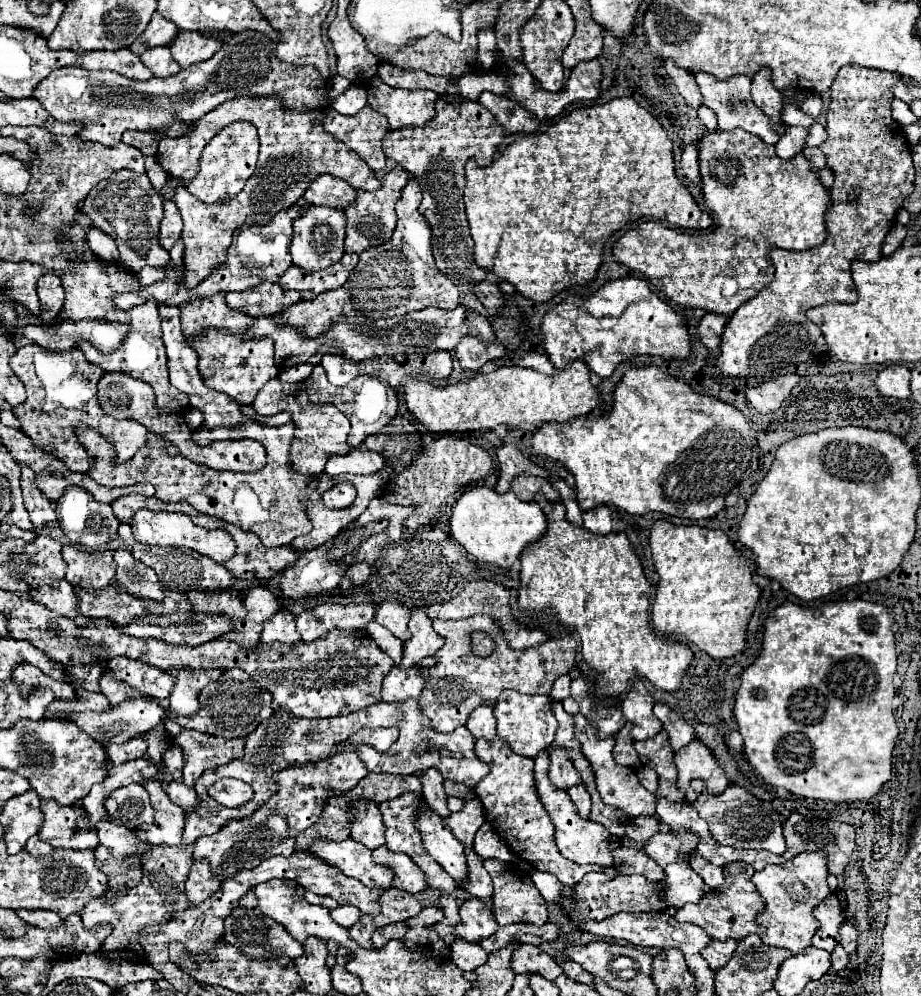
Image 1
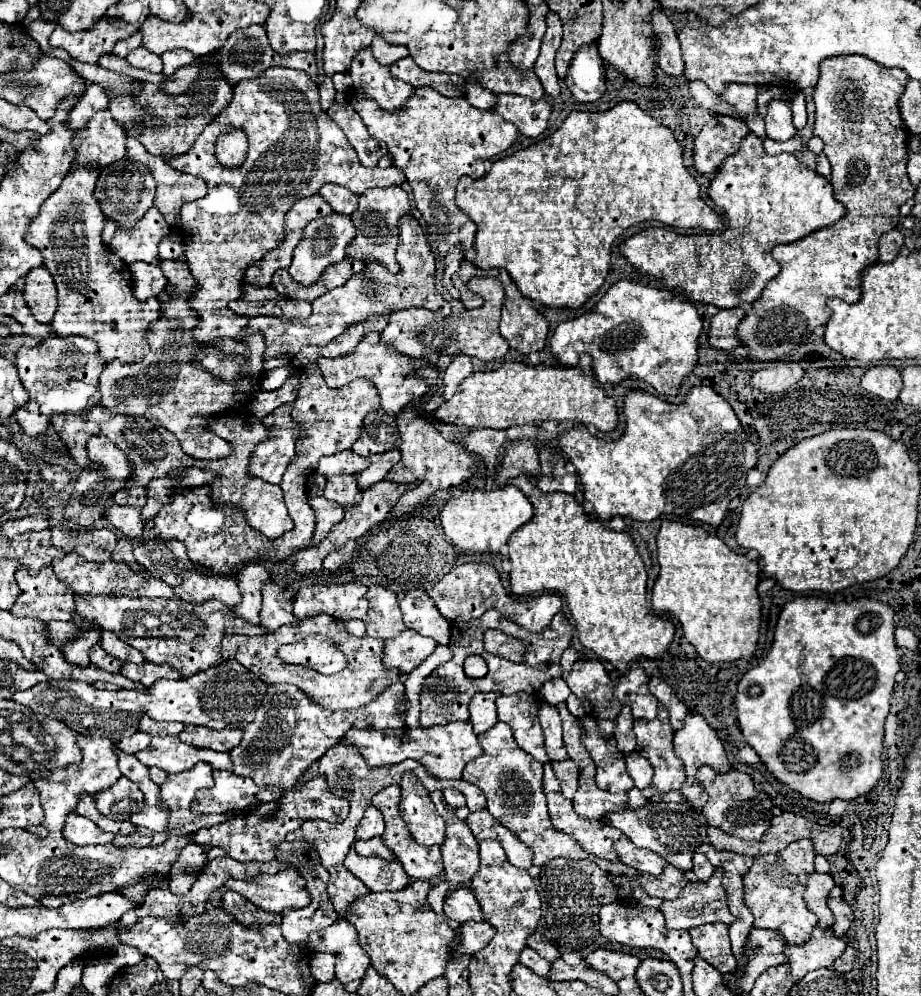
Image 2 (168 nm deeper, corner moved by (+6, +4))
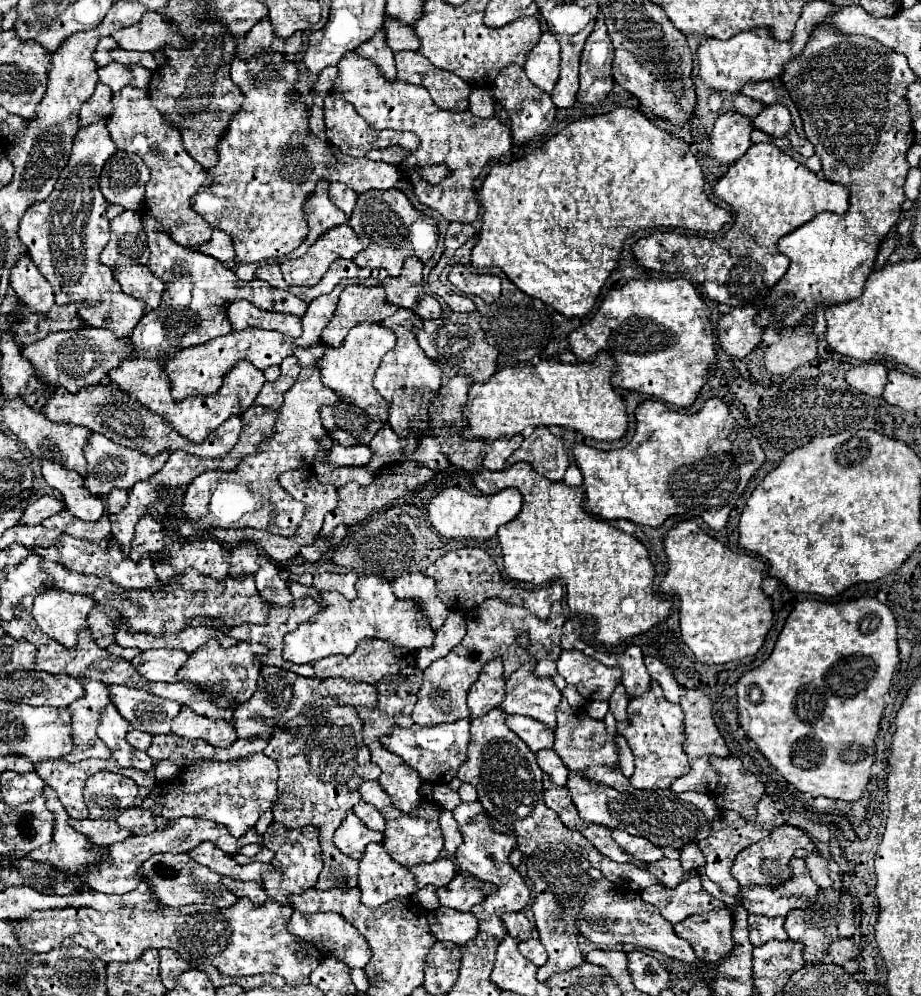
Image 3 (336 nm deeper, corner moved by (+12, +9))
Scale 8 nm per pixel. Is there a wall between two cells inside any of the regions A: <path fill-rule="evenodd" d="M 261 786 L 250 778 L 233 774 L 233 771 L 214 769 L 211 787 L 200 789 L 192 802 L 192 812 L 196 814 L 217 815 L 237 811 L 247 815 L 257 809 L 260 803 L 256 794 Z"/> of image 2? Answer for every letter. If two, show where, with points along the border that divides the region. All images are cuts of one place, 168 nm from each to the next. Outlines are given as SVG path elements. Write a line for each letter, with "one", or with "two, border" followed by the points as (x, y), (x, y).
A: one

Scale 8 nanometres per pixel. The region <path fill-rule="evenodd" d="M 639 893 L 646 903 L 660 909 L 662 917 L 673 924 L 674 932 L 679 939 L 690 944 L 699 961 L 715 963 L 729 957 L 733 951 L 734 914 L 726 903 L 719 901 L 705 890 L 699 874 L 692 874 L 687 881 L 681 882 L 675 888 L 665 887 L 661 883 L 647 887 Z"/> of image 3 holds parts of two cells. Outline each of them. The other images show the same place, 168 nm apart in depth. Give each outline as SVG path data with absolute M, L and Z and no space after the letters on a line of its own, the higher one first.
M692 874L687 881L681 882L675 888L665 887L661 883L647 887L639 893L641 899L658 907L662 917L672 924L695 913L727 906L705 890L699 874Z
M728 906L695 913L673 924L679 939L690 944L699 961L715 963L734 949L734 914Z

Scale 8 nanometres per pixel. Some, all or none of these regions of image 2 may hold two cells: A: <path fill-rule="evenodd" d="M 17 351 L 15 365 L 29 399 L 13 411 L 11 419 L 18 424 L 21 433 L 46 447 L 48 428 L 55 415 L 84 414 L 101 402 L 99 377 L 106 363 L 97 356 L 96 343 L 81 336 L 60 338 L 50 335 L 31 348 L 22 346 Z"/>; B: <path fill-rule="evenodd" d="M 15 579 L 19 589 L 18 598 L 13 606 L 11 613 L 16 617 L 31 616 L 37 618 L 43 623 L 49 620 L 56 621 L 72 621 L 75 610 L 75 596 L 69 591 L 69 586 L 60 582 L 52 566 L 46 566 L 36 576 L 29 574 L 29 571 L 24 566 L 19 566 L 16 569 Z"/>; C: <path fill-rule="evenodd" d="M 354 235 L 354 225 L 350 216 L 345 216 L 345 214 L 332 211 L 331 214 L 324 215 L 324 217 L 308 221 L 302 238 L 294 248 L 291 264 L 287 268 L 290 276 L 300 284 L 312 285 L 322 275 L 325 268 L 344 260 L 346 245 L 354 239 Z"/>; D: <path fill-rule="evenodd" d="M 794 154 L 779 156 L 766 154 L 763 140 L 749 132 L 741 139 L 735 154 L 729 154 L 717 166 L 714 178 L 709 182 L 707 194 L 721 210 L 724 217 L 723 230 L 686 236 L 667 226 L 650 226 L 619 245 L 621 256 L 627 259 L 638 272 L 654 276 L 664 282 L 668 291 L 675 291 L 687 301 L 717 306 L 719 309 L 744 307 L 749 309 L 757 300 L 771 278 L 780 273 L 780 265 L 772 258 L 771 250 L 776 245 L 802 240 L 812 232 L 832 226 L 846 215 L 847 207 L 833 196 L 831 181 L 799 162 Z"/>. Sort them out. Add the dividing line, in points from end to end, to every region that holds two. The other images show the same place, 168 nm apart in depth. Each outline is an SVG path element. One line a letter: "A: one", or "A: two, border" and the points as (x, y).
A: one
B: one
C: one
D: one

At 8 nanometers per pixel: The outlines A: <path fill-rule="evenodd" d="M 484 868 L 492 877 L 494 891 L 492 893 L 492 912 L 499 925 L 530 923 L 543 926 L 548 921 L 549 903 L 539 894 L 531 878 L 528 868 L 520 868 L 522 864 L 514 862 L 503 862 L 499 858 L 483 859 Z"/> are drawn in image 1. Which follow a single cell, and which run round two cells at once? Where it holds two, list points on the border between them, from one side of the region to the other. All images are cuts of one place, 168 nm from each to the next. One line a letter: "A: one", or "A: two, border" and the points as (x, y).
A: one

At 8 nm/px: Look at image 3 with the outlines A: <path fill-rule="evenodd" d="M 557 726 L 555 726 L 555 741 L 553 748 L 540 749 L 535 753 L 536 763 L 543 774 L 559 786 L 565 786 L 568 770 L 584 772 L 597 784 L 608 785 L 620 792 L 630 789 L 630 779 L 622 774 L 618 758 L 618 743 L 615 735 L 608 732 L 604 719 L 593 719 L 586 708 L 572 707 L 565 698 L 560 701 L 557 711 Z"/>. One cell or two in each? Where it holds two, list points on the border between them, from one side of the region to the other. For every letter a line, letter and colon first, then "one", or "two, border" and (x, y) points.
A: two, border (553, 748), (553, 751), (568, 769)

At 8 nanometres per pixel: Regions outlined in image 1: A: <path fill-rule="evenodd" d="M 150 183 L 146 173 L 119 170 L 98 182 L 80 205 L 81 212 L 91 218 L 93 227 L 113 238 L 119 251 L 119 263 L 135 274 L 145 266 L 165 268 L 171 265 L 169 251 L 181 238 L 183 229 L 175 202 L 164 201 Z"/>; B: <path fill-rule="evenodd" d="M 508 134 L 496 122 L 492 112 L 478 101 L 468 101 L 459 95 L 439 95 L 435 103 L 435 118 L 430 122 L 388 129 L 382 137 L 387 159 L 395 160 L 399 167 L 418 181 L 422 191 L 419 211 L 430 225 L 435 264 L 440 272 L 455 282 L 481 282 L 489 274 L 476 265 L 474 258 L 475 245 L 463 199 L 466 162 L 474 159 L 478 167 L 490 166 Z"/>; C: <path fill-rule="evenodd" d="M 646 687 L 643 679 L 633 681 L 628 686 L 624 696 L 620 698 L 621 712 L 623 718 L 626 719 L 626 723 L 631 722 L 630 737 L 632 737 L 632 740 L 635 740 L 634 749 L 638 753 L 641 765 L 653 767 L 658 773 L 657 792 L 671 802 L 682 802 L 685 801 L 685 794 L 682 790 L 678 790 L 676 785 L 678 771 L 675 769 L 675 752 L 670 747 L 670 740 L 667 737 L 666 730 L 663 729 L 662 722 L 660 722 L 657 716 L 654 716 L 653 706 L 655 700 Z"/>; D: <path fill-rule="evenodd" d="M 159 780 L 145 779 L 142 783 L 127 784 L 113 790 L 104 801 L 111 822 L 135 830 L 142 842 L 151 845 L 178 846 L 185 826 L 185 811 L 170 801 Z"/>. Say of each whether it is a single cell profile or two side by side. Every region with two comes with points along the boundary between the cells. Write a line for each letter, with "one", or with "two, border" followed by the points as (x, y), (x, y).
A: two, border (164, 201), (162, 203), (162, 217), (159, 222), (158, 240), (160, 245), (168, 251)
B: one
C: two, border (663, 729), (660, 729), (651, 737), (635, 741)
D: two, border (142, 783), (153, 810), (153, 819), (140, 825), (135, 831)

